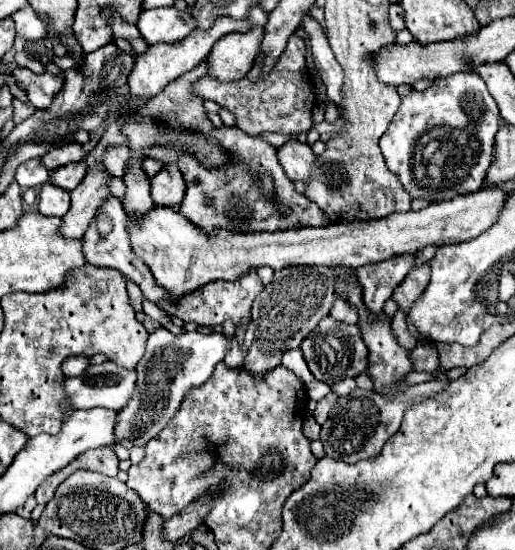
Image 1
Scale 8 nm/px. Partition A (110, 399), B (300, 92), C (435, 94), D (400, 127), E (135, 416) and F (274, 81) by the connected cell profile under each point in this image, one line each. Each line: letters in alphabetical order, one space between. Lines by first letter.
A
B F
C D
E

